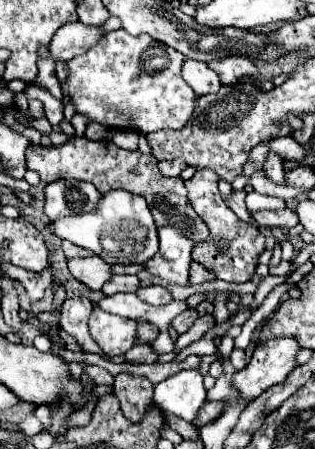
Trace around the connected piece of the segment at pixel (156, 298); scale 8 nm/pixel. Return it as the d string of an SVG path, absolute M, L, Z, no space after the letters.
M147 285L137 291L137 297L151 305L167 305L171 301L171 293L159 285Z

